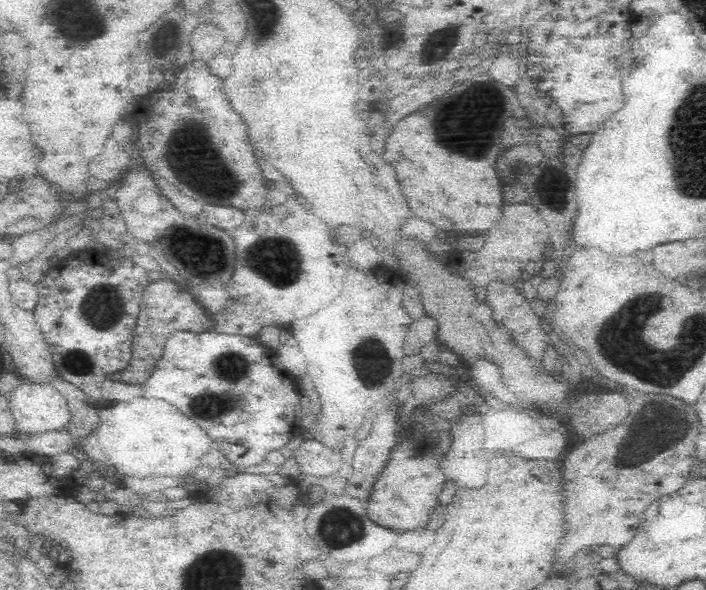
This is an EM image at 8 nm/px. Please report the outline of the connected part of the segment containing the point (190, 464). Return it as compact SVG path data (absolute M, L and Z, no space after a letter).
M132 398L130 402L114 402L99 405L97 412L100 422L96 436L104 456L123 475L133 477L182 476L191 474L206 462L215 462L215 451L206 432L186 418L172 404L158 398Z

